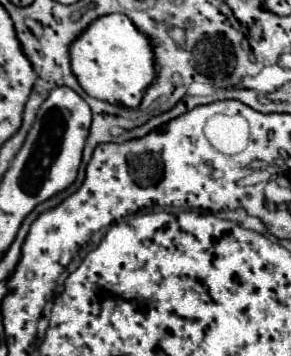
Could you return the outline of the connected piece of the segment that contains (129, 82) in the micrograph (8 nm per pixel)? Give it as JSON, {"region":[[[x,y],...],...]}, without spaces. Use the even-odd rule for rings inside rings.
{"region":[[[102,16],[94,20],[70,46],[72,72],[88,96],[116,106],[138,108],[144,88],[156,80],[152,40],[140,32],[128,16]]]}

